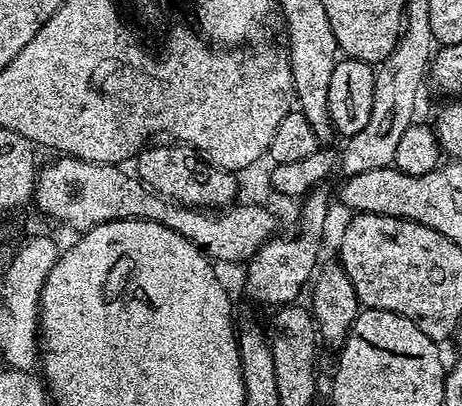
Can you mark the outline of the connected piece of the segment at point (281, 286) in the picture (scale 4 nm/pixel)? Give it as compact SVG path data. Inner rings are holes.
M314 189L304 196L301 207L301 235L290 239L274 237L268 239L258 251L247 260L245 287L257 303L266 303L269 309L276 309L294 302L293 299L314 278L318 270L317 242L325 231L325 222L329 219L329 195L324 189Z

